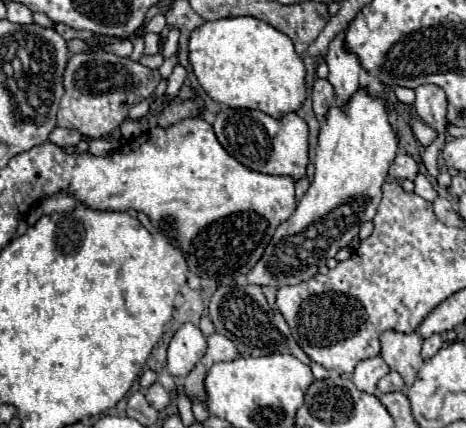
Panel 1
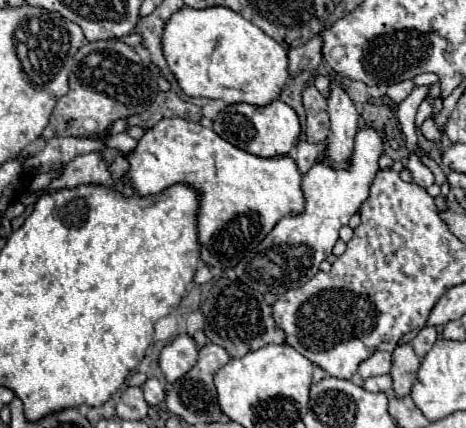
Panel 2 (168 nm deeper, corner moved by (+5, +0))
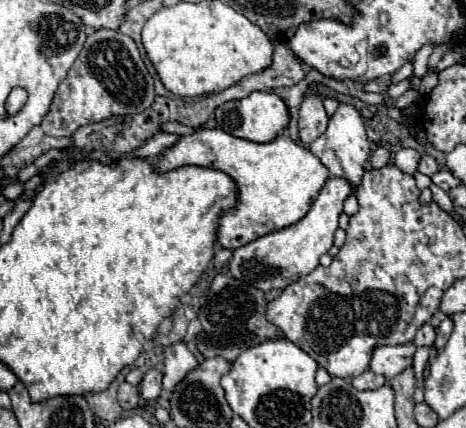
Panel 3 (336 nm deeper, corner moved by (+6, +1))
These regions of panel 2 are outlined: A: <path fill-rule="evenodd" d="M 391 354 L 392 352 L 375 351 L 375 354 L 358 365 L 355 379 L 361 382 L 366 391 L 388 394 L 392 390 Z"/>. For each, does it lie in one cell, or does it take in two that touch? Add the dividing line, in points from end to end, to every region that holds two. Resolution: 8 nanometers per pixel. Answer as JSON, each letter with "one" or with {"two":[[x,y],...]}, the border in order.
{"A":{"two":[[389,374],[369,376],[360,381]]}}

